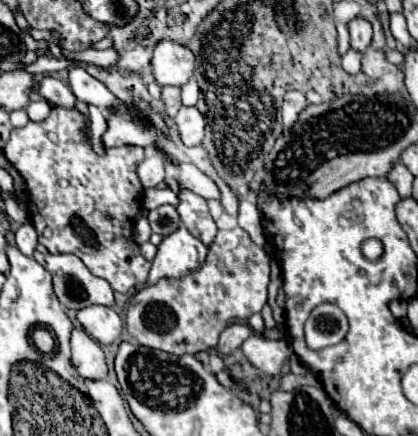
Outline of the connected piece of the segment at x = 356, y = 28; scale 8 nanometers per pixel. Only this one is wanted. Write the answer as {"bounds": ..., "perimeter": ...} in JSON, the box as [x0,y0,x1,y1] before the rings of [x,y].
{"bounds":[348,17,372,51],"perimeter":[[[356,17],[348,23],[348,27],[350,27],[350,45],[358,51],[366,51],[372,41],[372,23]]]}

